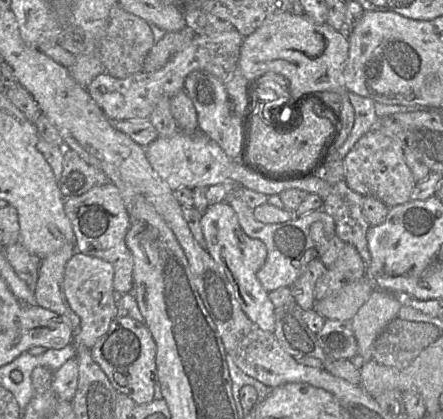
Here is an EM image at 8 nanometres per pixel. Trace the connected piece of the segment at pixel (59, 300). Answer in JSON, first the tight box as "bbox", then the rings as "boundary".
{"bbox":[34,243,79,335],"boundary":[[[74,243],[41,259],[34,290],[38,306],[53,311],[71,327],[74,335],[79,329],[79,317],[71,309],[63,289],[63,276],[66,262],[75,253]]]}

